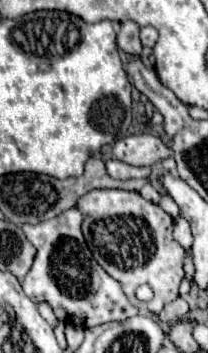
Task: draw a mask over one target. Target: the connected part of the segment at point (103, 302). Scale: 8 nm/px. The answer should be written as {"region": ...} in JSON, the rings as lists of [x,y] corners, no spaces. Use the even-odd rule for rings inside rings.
{"region":[[[69,209],[51,221],[23,225],[25,237],[37,249],[35,263],[21,281],[23,291],[33,301],[45,299],[53,307],[57,319],[73,325],[95,327],[109,321],[125,321],[127,317],[133,317],[137,309],[129,303],[121,285],[109,277],[93,259],[93,253],[89,251],[81,233],[81,221],[83,215],[79,209]]]}

